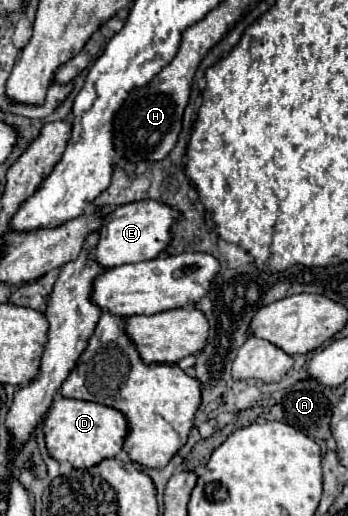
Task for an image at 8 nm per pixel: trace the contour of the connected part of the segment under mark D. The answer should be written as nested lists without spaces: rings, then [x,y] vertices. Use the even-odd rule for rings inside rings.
[[[66,397],[54,399],[54,403],[48,411],[48,417],[44,421],[46,447],[48,447],[50,455],[56,461],[72,463],[72,467],[76,467],[76,469],[94,467],[104,459],[116,457],[120,453],[128,433],[130,433],[128,419],[122,411],[100,405],[100,403],[66,399]]]

